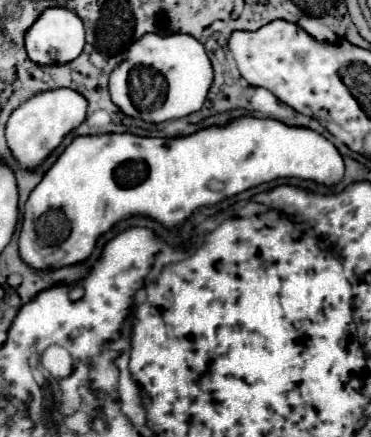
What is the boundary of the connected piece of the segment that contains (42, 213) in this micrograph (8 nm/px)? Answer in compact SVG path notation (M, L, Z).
M239 117L225 127L209 127L177 139L137 137L131 133L77 137L59 155L55 165L45 173L43 181L31 191L25 203L23 227L19 233L19 255L33 269L69 267L89 259L97 239L117 221L145 215L169 231L177 231L195 209L213 207L223 199L239 195L257 185L297 177L331 187L343 179L343 171L343 159L331 141L317 131L305 127L287 127L275 119Z

